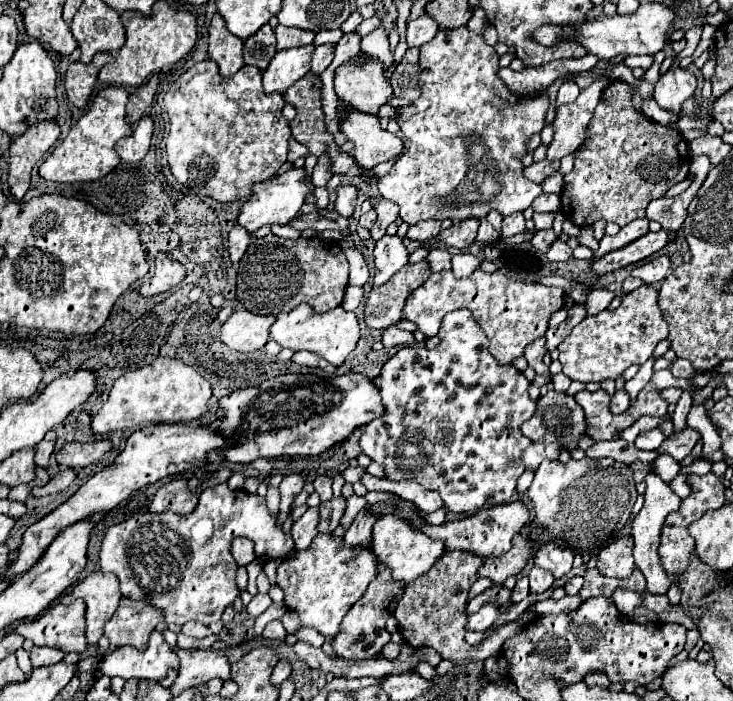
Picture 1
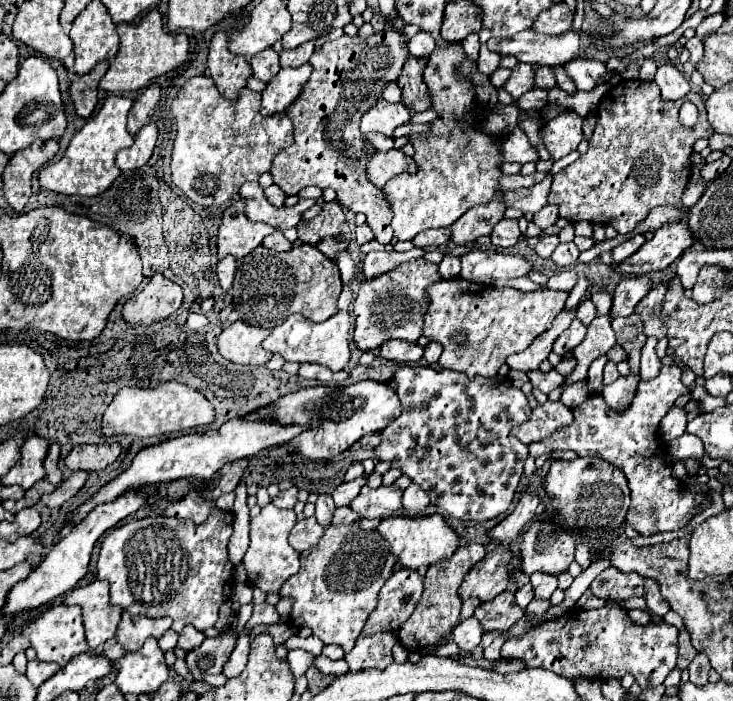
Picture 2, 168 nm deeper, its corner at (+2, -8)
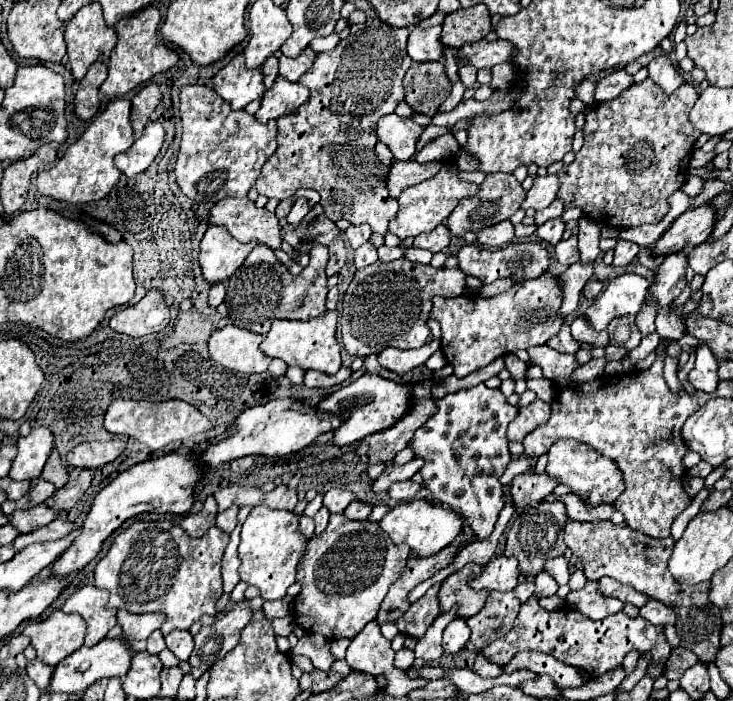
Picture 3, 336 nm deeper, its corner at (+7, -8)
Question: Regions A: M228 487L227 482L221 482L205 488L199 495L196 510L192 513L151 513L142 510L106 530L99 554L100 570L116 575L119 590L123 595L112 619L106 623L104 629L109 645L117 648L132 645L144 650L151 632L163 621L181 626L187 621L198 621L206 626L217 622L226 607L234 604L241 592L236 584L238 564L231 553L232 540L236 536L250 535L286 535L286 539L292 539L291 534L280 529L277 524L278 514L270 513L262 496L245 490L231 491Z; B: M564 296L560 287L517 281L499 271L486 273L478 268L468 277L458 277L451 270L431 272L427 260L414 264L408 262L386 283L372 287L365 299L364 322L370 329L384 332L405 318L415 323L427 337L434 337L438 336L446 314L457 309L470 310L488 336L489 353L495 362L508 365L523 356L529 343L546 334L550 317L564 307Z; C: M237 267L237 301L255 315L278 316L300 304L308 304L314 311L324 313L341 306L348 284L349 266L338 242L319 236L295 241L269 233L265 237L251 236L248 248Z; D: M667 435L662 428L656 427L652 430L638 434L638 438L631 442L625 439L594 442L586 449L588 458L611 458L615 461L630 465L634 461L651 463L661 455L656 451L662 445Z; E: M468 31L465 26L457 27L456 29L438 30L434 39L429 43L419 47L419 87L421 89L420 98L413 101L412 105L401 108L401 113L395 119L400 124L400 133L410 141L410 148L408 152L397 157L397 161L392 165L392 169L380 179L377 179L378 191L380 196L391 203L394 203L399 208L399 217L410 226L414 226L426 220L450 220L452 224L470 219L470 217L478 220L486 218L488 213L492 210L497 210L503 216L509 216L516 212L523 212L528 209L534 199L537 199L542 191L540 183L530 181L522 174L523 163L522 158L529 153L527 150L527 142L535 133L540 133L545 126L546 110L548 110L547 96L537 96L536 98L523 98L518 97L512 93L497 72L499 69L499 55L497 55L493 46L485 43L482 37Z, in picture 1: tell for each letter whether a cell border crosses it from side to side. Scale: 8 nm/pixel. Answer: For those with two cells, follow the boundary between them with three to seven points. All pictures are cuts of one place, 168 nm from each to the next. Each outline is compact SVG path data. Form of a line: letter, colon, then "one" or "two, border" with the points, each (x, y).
A: two, border (122, 596), (143, 600), (152, 606), (156, 606), (164, 615), (165, 620)
B: two, border (431, 272), (406, 299), (402, 307), (402, 313), (405, 317)
C: one
D: two, border (632, 442), (640, 449), (655, 450)
E: one

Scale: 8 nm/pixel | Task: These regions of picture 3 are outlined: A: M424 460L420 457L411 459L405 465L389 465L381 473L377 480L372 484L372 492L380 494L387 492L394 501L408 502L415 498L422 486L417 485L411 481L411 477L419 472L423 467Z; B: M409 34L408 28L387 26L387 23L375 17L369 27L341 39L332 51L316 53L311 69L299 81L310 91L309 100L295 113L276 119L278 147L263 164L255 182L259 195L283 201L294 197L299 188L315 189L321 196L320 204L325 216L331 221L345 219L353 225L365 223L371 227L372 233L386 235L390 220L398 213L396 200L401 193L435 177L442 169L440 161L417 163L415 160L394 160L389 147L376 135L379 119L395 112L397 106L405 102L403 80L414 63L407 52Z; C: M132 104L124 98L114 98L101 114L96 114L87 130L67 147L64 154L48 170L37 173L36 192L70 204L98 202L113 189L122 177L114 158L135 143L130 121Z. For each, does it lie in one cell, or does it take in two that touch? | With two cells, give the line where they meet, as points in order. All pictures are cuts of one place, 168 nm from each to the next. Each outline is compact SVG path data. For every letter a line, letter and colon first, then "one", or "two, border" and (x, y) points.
A: two, border (410, 480), (396, 481), (387, 491)
B: two, border (394, 160), (387, 172), (386, 186), (388, 192), (396, 199)
C: one

